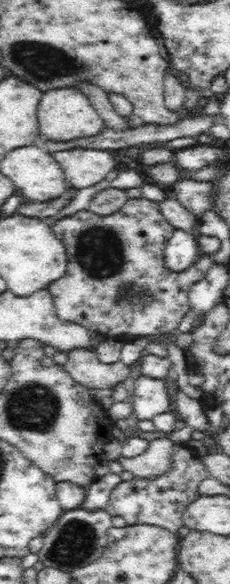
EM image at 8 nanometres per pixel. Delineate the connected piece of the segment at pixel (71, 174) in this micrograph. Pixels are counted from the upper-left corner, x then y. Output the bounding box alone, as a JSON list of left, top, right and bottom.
[52,147,115,189]

